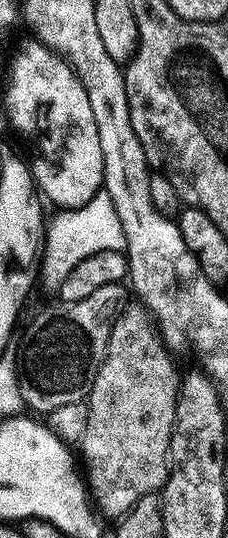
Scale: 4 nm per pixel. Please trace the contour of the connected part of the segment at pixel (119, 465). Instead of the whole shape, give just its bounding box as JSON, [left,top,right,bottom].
[80,305,179,519]

